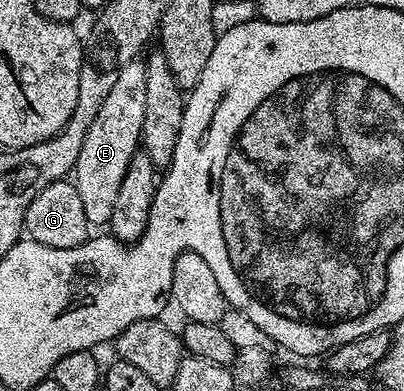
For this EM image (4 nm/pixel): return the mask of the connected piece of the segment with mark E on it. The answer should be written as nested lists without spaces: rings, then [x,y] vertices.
[[[137,59],[126,63],[118,71],[118,79],[109,97],[102,103],[86,139],[82,139],[82,152],[74,170],[74,184],[86,210],[89,226],[107,226],[110,215],[114,215],[114,201],[118,199],[118,189],[126,176],[130,159],[141,148],[142,119],[146,119],[146,67],[144,61]]]

